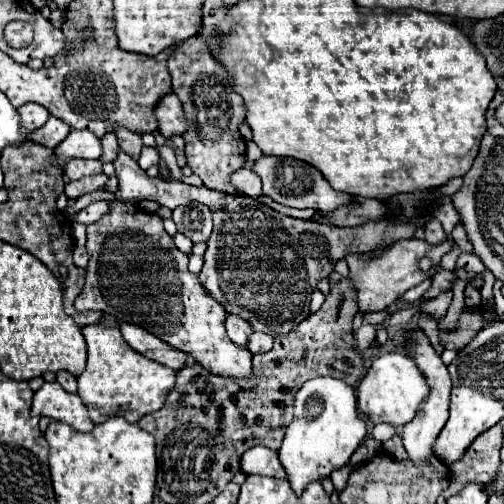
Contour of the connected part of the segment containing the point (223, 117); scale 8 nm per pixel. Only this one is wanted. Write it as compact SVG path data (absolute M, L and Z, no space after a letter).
M192 36L176 48L174 56L168 58L168 70L174 94L180 98L190 126L184 136L188 166L202 178L206 188L224 194L242 194L232 186L230 176L240 168L240 162L246 162L246 142L238 132L240 122L244 122L244 104L226 82L224 68L204 52L200 38Z

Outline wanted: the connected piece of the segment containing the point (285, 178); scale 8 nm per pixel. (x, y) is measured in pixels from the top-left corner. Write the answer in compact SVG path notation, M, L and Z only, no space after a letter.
M262 156L254 164L256 174L262 178L262 192L270 196L274 202L290 206L290 208L314 208L318 212L330 212L342 204L350 204L354 198L346 192L336 192L328 180L310 164L300 162L296 158L274 158Z

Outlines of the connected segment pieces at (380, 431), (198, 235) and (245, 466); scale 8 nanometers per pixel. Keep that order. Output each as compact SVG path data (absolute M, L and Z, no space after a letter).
M376 424L374 430L372 430L372 436L374 436L376 440L380 440L380 442L392 438L394 434L398 434L398 428L396 428L396 426L390 426L390 424Z
M190 202L190 204L174 208L172 220L176 222L178 232L188 236L194 244L210 238L212 212L208 210L208 206L204 206L200 202Z
M252 446L248 452L244 452L240 460L240 468L244 474L264 474L274 478L286 476L278 452L268 446Z

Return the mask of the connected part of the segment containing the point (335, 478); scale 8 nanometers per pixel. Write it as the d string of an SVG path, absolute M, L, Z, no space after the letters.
M350 464L332 470L332 484L334 484L336 490L342 490L344 488L344 484L348 482L348 476L350 476L352 470L354 470L354 466L350 466Z

